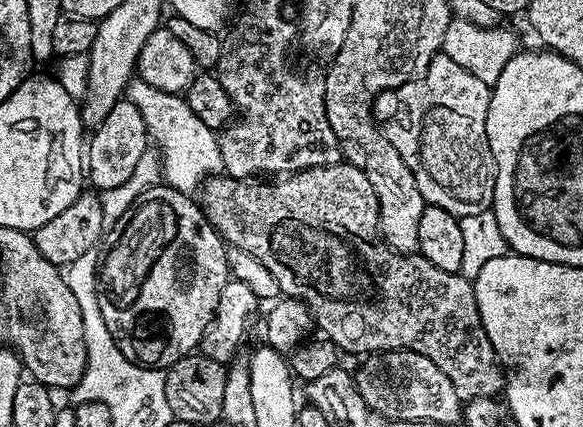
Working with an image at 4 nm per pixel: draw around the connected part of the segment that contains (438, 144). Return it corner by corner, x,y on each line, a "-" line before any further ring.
439,52
423,72
423,76
405,83
394,90
399,102
395,114
382,126
383,134
397,147
397,155
405,159
413,179
427,205
436,205
449,211
454,217
477,215
491,209
495,203
495,160
485,131
485,119
489,115
492,86
481,83
477,75
469,75
465,67
453,63
449,55

